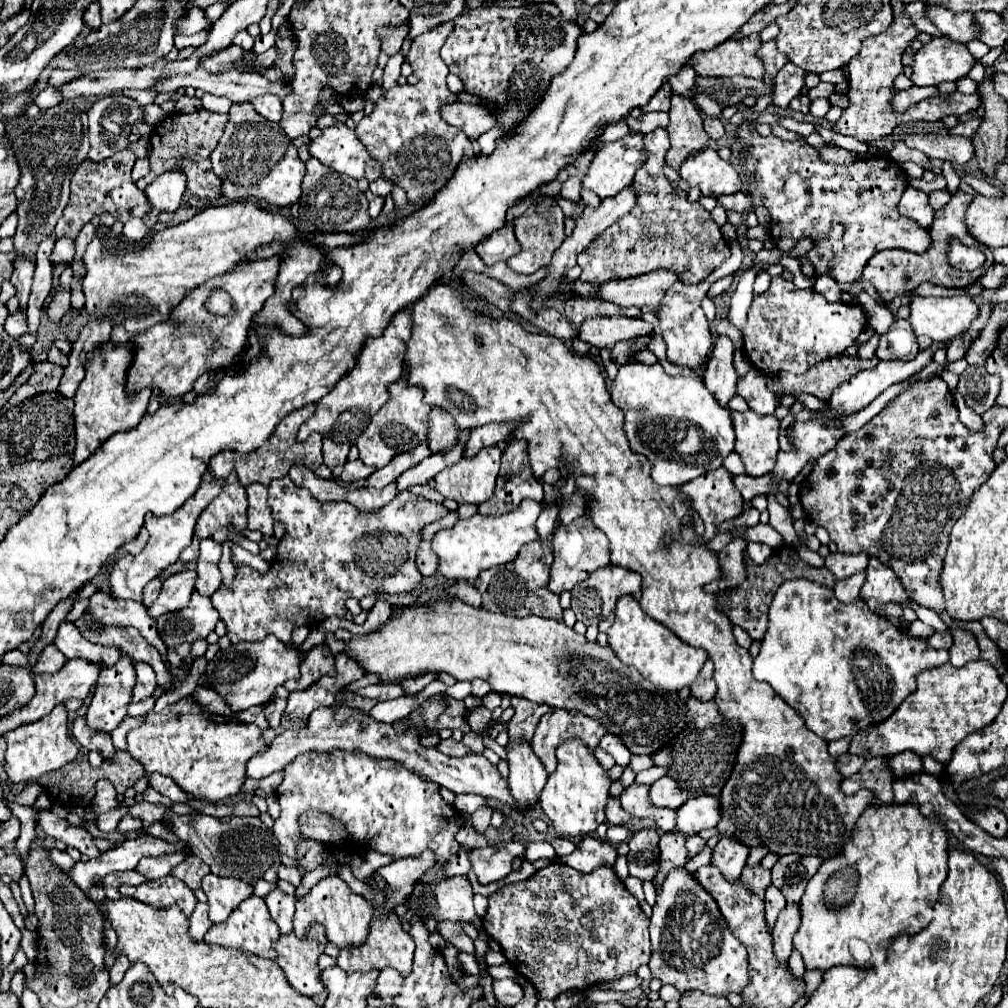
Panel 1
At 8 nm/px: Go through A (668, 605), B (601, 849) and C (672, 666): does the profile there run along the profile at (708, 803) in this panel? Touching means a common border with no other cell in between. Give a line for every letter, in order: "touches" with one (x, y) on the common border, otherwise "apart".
A: touches (719, 811)
B: apart
C: apart

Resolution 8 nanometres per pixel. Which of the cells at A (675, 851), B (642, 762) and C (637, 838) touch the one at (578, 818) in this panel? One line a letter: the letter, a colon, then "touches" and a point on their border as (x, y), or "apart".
A: apart
B: apart
C: apart

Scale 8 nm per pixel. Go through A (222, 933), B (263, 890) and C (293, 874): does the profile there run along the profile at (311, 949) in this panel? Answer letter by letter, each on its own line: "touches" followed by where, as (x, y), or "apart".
A: touches (274, 948)
B: apart
C: apart

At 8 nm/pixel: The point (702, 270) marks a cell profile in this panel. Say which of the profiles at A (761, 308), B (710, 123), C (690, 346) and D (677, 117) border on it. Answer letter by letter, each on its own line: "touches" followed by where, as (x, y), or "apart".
A: apart
B: apart
C: touches (708, 274)
D: touches (668, 144)

